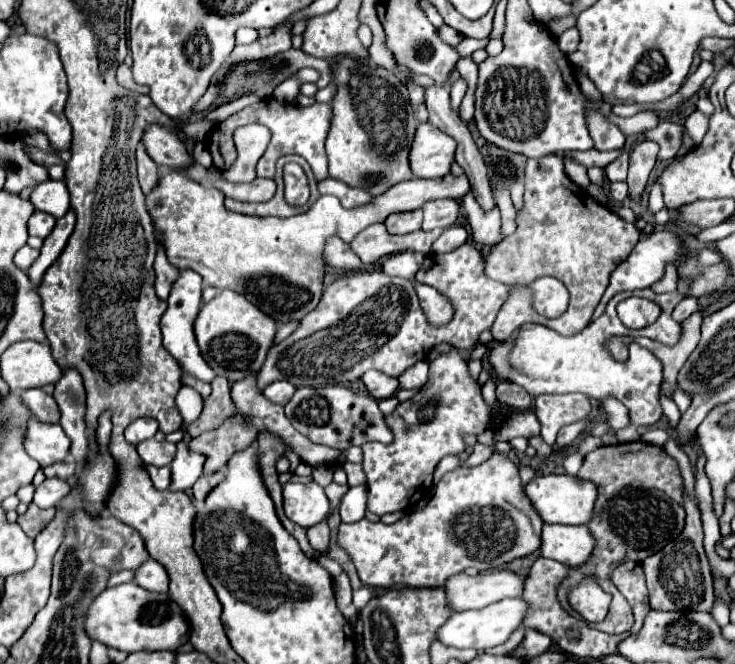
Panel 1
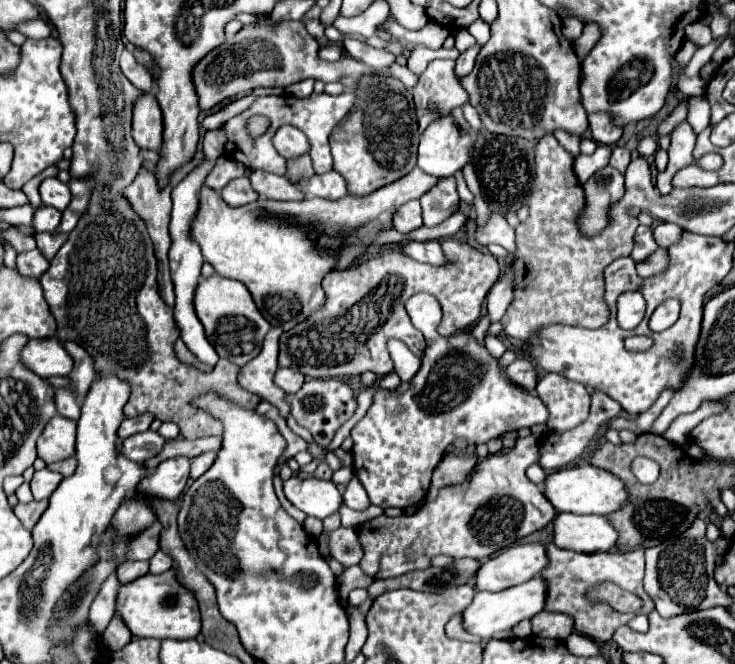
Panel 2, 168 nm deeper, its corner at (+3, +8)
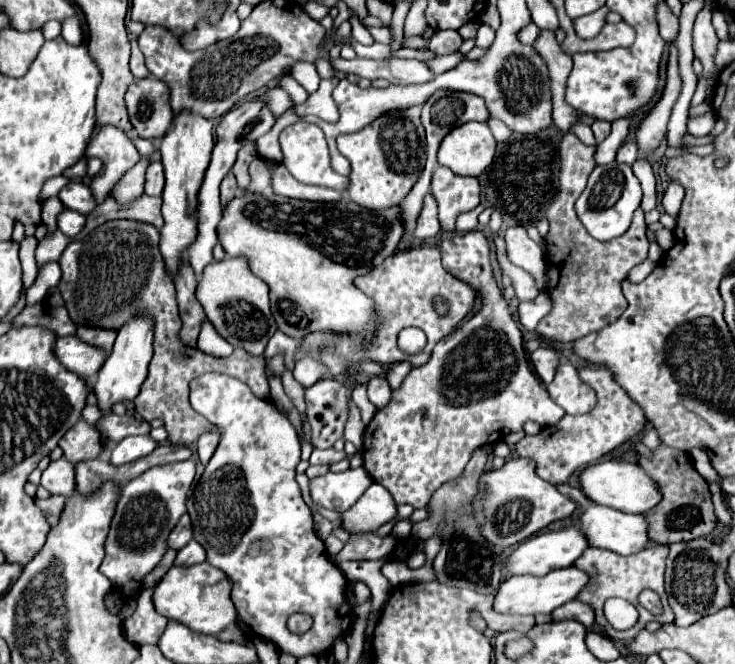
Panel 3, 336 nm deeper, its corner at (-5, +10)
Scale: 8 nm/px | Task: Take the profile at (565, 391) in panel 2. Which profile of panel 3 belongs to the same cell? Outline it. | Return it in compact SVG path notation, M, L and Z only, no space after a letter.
M572 363L558 367L554 381L548 385L548 393L568 415L588 413L588 409L592 409L596 403L596 393L592 393L592 389L580 381Z

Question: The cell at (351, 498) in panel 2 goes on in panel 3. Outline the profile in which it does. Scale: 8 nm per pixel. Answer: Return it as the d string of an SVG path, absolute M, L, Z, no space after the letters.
M372 483L348 511L340 513L340 521L336 525L350 535L356 535L374 533L392 519L396 519L396 503L392 495L380 483Z

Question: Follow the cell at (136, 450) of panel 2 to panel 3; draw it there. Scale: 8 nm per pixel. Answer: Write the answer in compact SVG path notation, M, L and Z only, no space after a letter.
M146 435L146 437L128 437L122 439L118 445L114 445L112 455L110 455L110 463L112 465L126 465L132 463L140 457L146 457L152 453L152 449L156 447L156 441Z

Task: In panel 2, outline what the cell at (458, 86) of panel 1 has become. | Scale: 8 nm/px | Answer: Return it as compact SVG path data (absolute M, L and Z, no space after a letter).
M472 47L472 49L468 49L468 53L462 53L462 55L456 59L456 69L454 69L454 73L456 73L458 79L466 77L466 75L472 71L478 51L480 51L480 47Z

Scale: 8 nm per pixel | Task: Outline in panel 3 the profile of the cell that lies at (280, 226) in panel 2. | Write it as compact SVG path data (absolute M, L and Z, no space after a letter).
M246 193L226 205L222 221L218 225L218 237L228 255L248 257L250 269L268 283L272 313L282 333L294 339L302 339L316 331L360 335L364 339L362 347L366 349L370 347L372 337L378 329L378 313L376 303L354 285L354 279L358 275L366 275L396 251L396 245L404 235L404 229L400 229L400 217L396 217L396 213L400 213L398 207L374 211L372 223L372 211L348 199L338 203L312 203L288 199L282 195L268 199L264 195Z

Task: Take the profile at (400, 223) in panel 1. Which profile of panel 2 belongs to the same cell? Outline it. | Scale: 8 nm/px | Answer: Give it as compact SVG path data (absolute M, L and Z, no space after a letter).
M418 201L404 203L404 205L394 213L392 223L394 223L394 227L396 227L400 233L408 233L408 231L412 231L412 229L422 227L420 203L418 203Z

